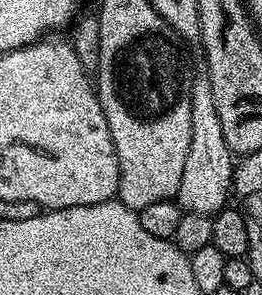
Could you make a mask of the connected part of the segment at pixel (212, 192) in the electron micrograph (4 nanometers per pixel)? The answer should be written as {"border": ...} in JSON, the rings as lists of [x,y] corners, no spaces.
{"border":[[[205,71],[193,73],[190,85],[192,106],[192,140],[188,142],[188,158],[184,158],[184,174],[180,178],[180,190],[176,203],[183,213],[204,214],[213,217],[227,207],[234,186],[235,157],[228,142],[224,142],[224,129],[220,127],[220,114],[216,114],[216,101],[212,98],[212,86]]]}

